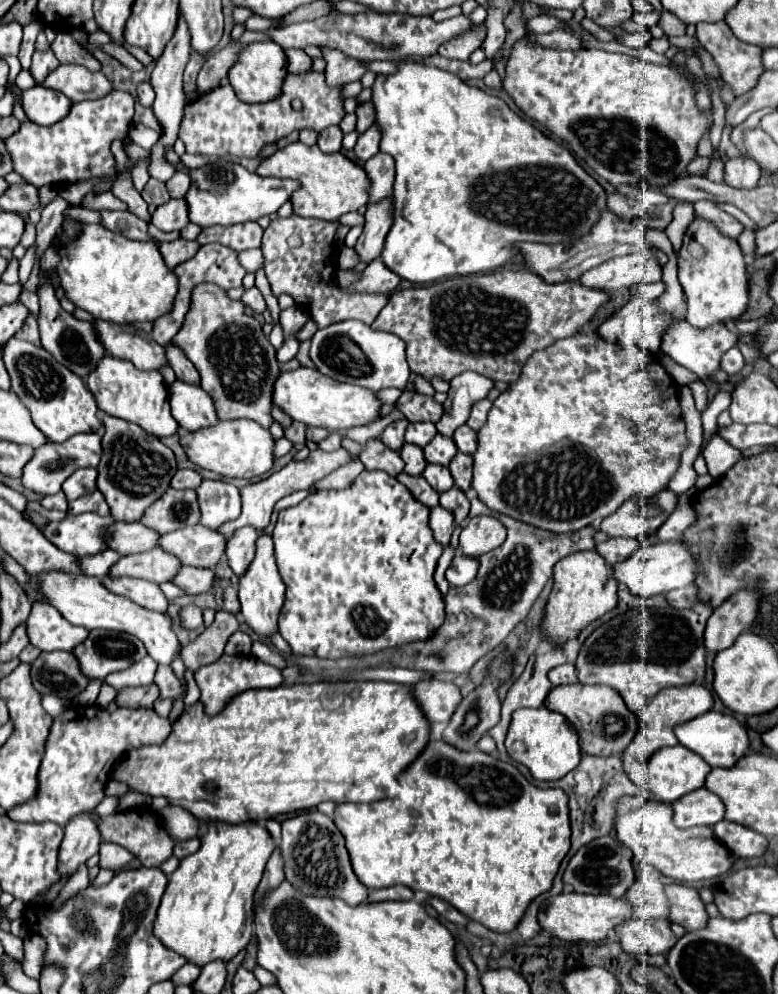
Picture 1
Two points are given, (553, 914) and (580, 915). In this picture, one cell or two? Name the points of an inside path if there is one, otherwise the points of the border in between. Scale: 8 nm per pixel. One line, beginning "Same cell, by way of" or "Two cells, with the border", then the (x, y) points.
Same cell, by way of (568, 916)

